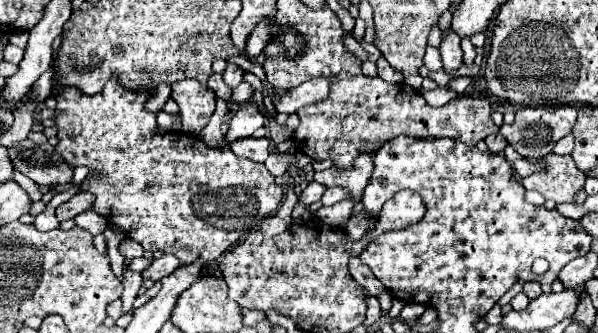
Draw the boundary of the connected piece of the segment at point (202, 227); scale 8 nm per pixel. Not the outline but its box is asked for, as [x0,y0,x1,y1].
[55,78,283,264]

